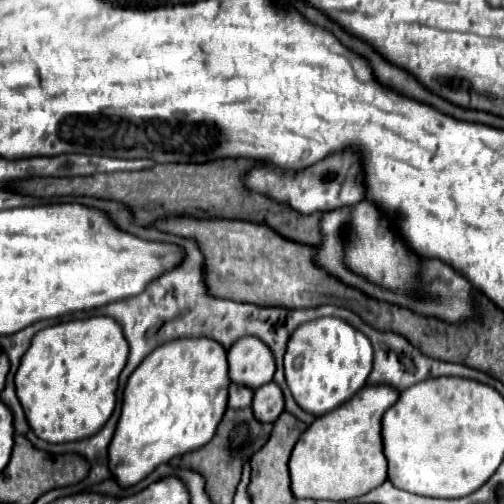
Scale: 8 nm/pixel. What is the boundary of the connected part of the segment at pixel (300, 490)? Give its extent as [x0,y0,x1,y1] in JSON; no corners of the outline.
[288,386,398,500]

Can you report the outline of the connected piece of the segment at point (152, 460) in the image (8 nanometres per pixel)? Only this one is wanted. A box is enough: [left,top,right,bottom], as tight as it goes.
[108,338,228,488]

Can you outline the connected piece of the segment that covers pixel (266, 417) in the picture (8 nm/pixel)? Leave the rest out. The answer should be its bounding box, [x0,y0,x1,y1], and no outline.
[252,382,284,422]

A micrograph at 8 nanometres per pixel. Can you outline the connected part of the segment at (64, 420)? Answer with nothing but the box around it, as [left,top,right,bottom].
[16,316,128,442]

